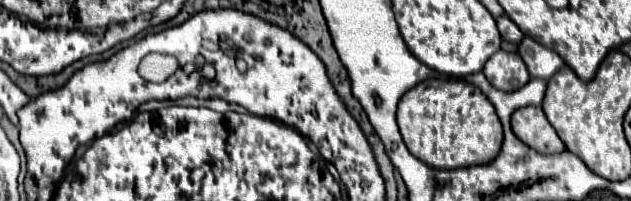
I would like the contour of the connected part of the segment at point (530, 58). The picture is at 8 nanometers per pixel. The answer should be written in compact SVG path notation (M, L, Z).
M530 36L522 38L518 46L518 54L524 58L524 64L528 66L528 72L532 78L548 80L552 74L556 74L556 70L564 66L564 60L554 50L542 46Z

